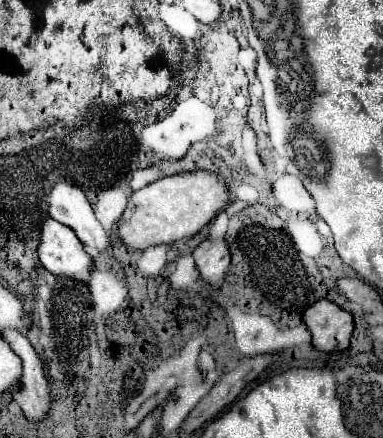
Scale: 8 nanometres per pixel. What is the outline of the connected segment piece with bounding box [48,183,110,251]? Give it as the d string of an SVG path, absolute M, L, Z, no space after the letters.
M56 183L48 195L48 213L52 219L68 225L86 247L94 251L106 251L110 247L110 235L96 219L80 187Z

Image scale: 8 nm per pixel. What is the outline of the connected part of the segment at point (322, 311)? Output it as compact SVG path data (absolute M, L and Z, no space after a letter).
M326 299L316 301L304 311L304 323L312 333L312 345L318 351L330 353L336 345L350 345L350 335L354 329L352 315Z

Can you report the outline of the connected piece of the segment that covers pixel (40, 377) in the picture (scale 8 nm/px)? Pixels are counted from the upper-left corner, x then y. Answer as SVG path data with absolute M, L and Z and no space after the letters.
M8 329L8 333L2 333L6 341L12 343L12 349L16 349L16 355L22 359L24 373L22 373L22 387L12 391L14 401L22 407L24 415L30 421L44 421L48 417L48 411L52 407L52 383L48 379L44 361L30 345L28 337L22 333L14 333Z

